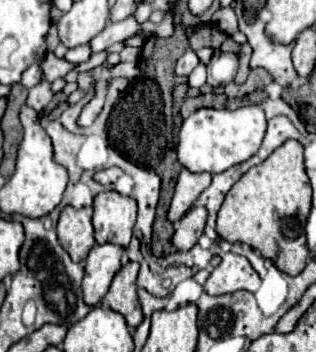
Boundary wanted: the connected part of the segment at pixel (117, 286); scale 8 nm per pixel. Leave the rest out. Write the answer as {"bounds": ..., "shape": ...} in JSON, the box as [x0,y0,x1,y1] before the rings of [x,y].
{"bounds":[105,262,143,330],"shape":[[[127,262],[113,278],[111,288],[105,296],[105,302],[111,310],[119,312],[127,326],[131,330],[135,330],[141,322],[143,322],[143,314],[141,314],[141,306],[137,300],[137,272],[139,272],[139,264],[137,262]]]}

